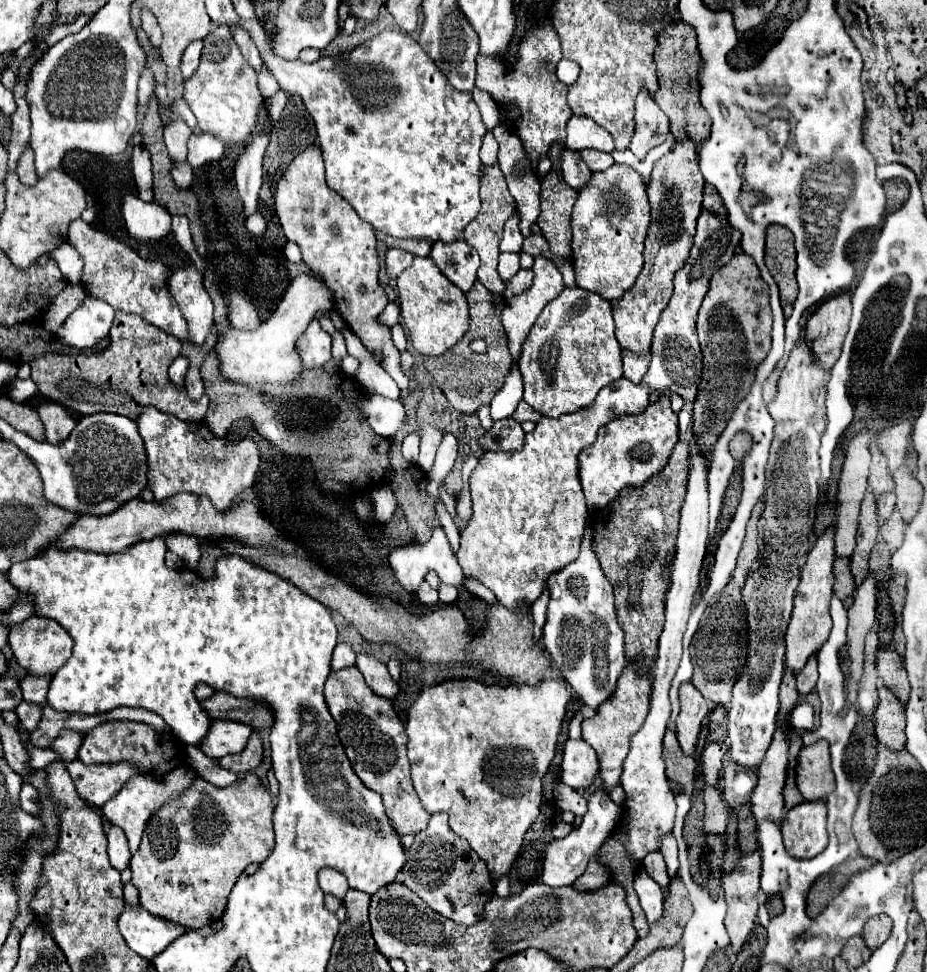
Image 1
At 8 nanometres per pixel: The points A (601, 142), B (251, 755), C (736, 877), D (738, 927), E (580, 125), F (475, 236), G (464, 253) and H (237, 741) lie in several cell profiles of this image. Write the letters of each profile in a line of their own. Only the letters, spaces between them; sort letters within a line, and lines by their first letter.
A E
B
C D
F
G
H

